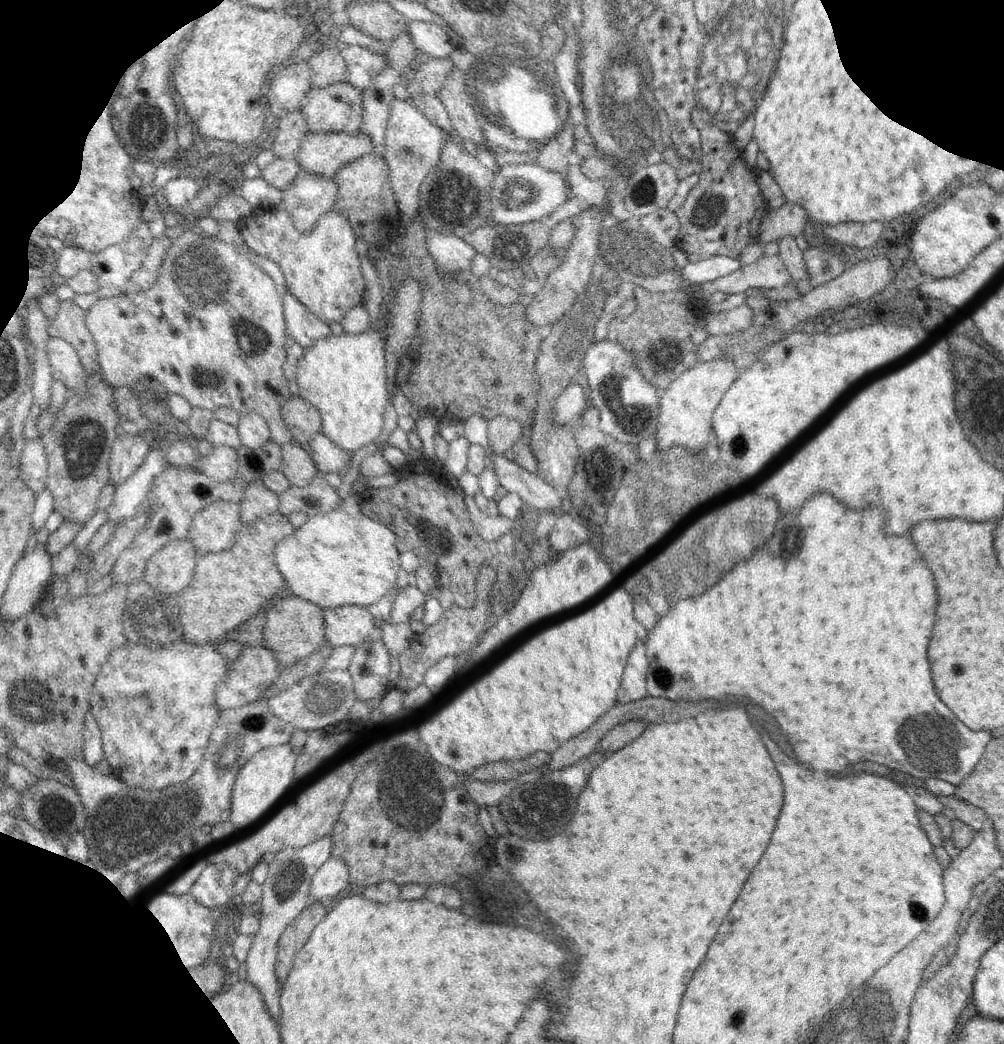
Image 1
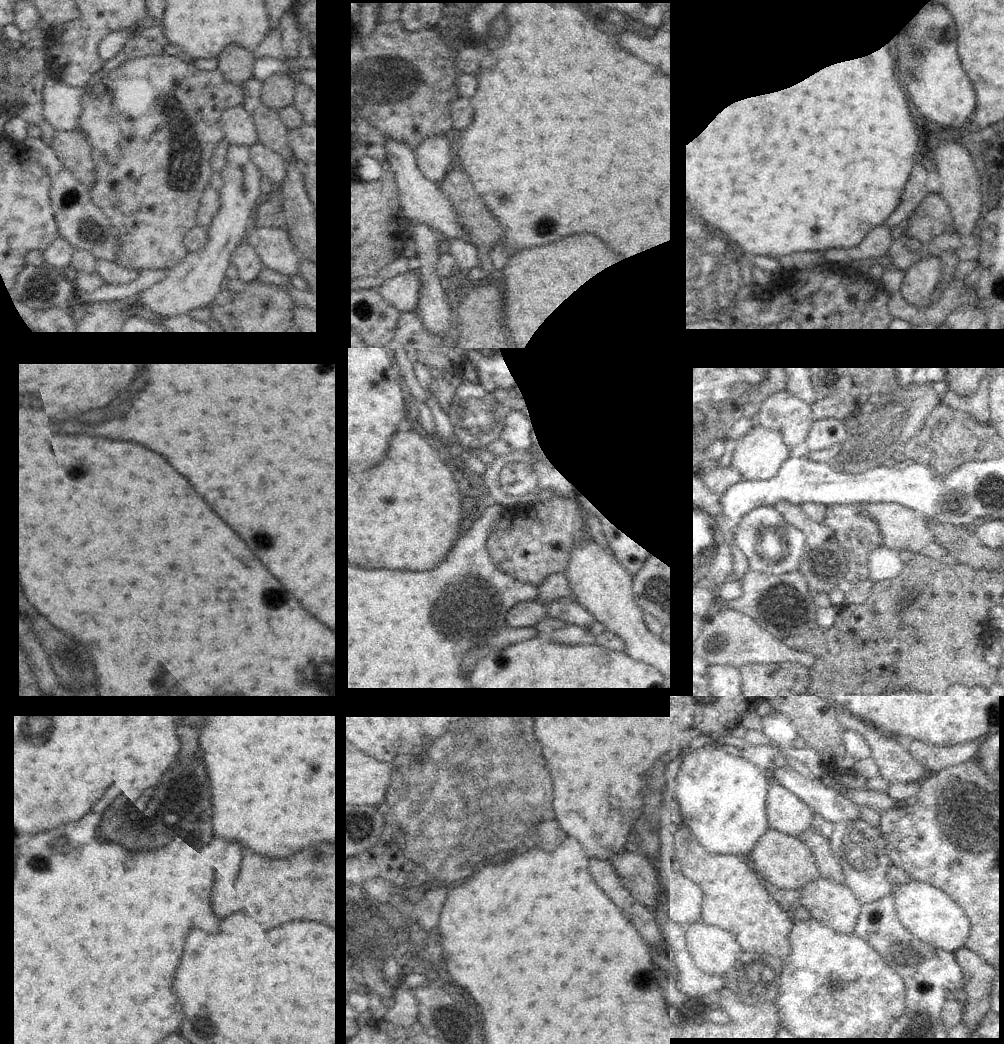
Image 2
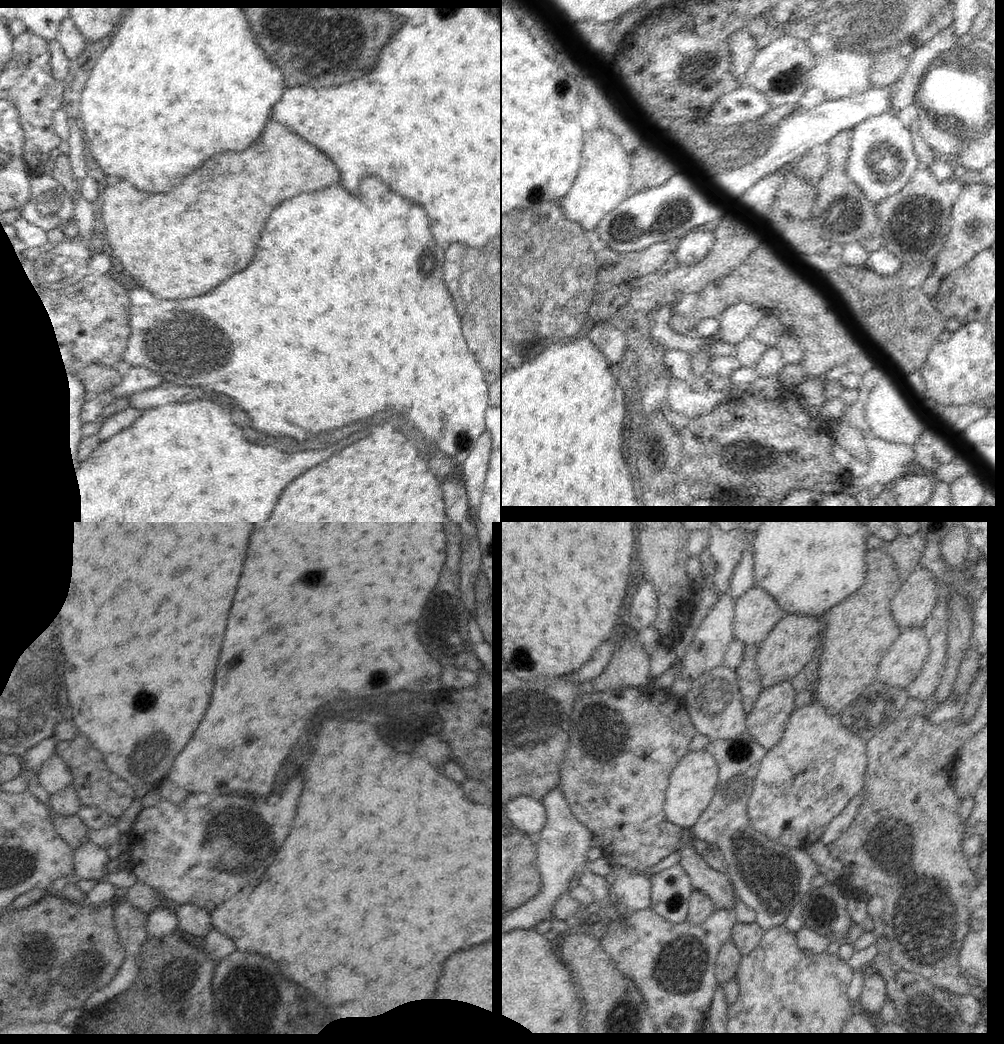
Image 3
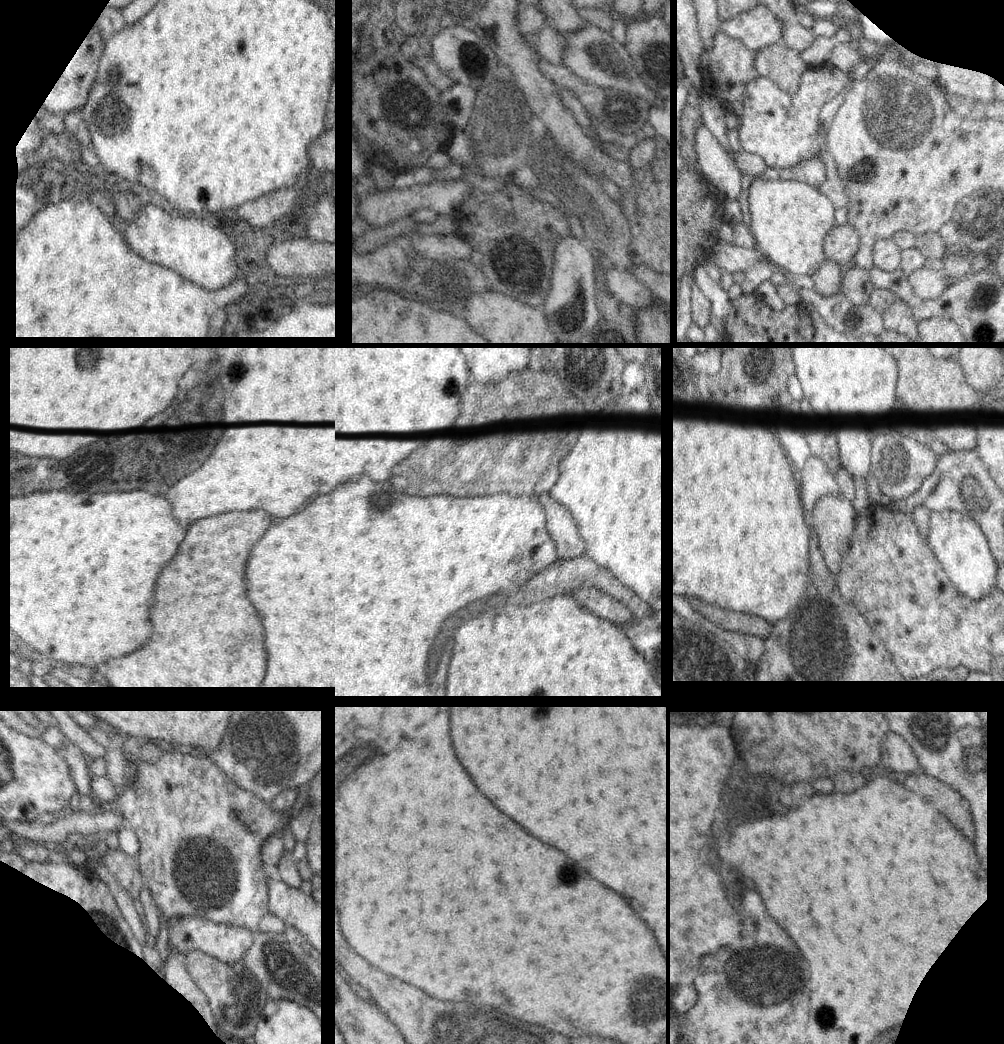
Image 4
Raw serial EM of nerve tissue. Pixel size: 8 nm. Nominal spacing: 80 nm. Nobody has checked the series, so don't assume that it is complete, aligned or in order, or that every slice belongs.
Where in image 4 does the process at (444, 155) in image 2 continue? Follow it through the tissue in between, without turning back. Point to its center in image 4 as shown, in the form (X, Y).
(898, 754)

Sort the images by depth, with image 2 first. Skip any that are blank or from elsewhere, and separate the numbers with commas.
2, 3, 1, 4

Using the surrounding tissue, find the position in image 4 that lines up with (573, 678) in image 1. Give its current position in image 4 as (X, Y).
(630, 521)

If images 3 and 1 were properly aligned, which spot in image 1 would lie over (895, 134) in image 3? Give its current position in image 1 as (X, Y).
(538, 169)

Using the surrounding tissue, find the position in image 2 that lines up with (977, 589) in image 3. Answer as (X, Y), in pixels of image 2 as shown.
(282, 221)

